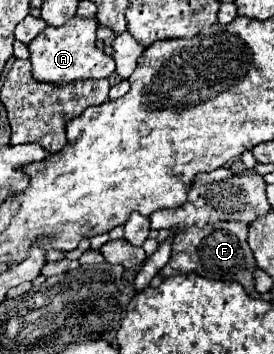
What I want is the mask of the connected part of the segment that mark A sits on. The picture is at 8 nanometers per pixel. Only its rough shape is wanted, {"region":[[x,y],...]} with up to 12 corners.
{"region":[[96,18],[48,26],[30,44],[38,82],[100,80]]}

